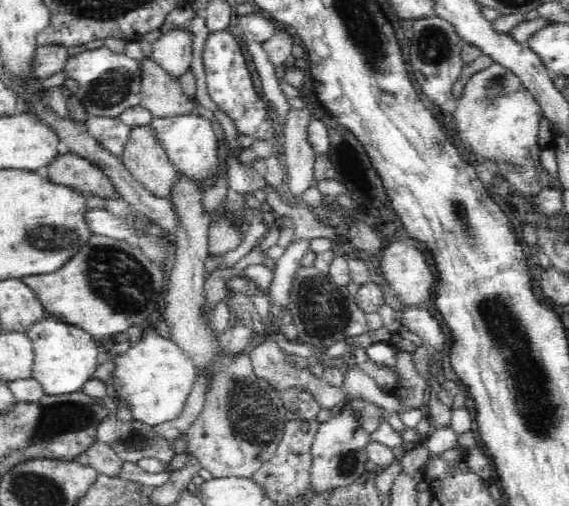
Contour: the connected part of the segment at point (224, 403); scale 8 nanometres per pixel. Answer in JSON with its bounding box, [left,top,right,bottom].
[164,175,288,478]

